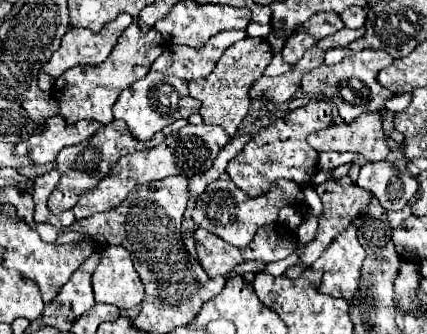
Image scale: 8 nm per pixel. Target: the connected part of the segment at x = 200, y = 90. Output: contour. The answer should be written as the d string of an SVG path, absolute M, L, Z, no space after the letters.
M247 36L225 50L225 54L221 56L215 70L209 76L199 78L199 80L189 80L189 94L193 98L201 100L199 114L203 116L203 120L207 124L223 126L229 132L229 136L235 136L237 126L247 116L247 110L251 104L247 92L249 92L251 84L263 74L263 70L271 62L271 58L273 58L273 52L265 38L249 38Z

